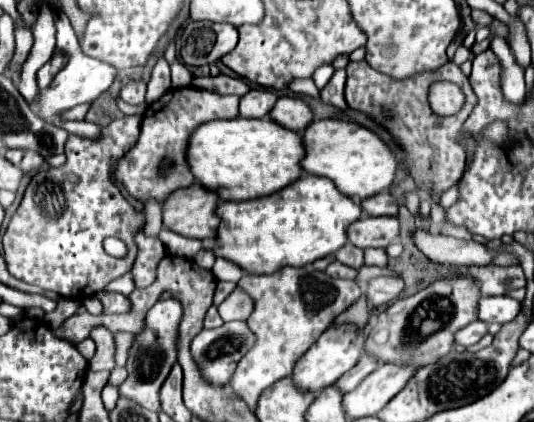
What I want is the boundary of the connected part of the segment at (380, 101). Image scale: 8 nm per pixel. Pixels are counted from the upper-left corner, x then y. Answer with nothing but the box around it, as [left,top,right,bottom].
[346,61,476,197]

